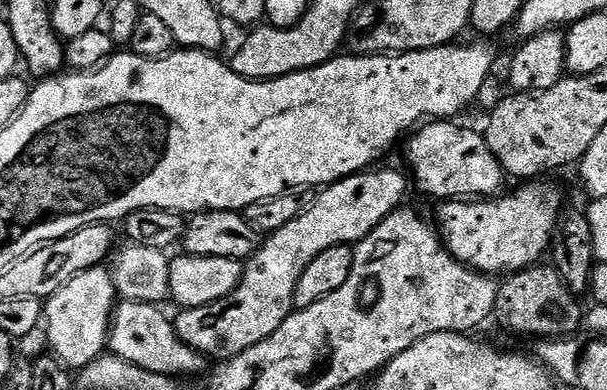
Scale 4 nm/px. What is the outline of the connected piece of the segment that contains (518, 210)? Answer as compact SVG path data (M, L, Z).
M523 182L516 192L508 191L494 198L440 203L437 231L444 245L461 263L484 274L510 274L538 265L543 251L552 247L565 208L562 194L553 185L543 183L547 182Z

